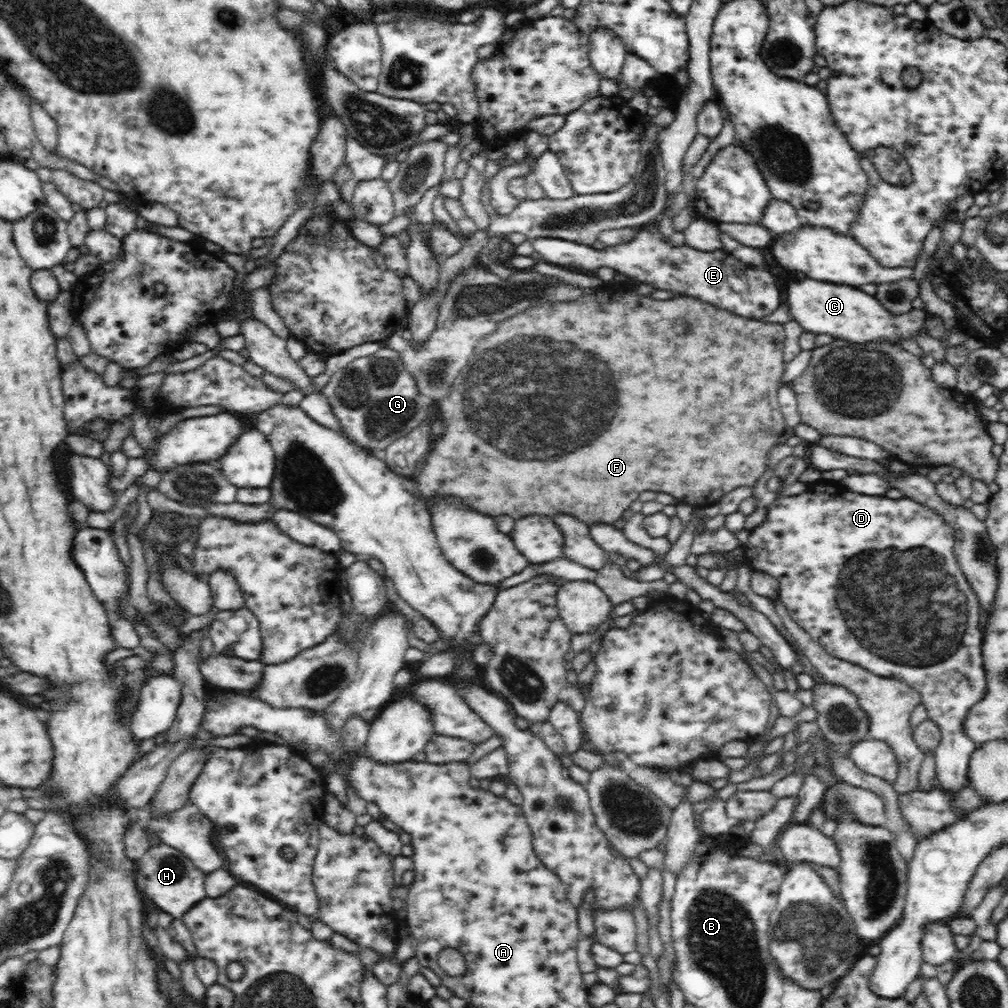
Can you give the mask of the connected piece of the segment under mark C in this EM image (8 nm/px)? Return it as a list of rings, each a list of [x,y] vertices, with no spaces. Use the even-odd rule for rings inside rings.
[[[800,280],[788,284],[787,300],[789,313],[805,331],[813,334],[829,334],[833,339],[842,339],[858,345],[890,343],[900,346],[901,341],[915,338],[924,328],[925,309],[912,308],[906,314],[889,313],[874,295],[862,292],[858,287],[838,286],[830,282]]]

